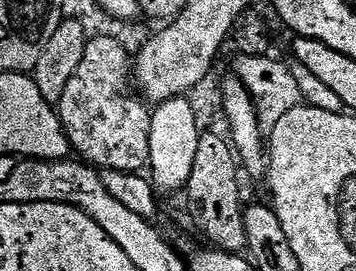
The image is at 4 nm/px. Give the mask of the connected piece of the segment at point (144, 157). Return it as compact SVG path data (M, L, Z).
M107 34L100 38L88 37L81 64L70 77L57 105L57 113L63 122L63 131L71 141L72 151L82 161L103 172L116 170L116 175L122 176L125 173L138 174L146 171L151 160L151 112L152 107L133 89L132 51L127 51L117 39L110 38Z

